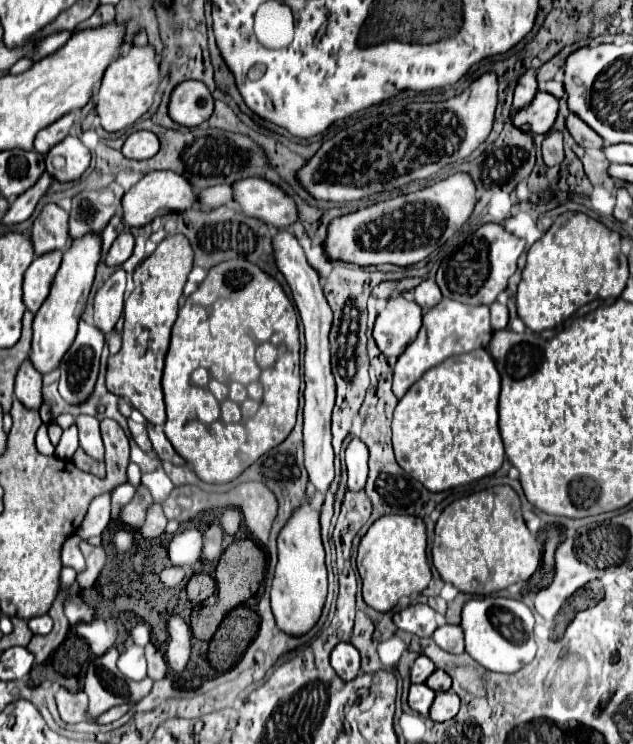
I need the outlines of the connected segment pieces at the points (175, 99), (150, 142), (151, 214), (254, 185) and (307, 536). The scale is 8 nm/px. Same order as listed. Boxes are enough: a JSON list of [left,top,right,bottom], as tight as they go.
[[169,80,215,126],[121,130,159,160],[123,172,197,226],[233,178,297,228],[271,502,327,636]]

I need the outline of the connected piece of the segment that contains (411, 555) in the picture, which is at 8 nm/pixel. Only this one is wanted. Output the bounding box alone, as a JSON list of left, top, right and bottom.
[357,514,431,612]

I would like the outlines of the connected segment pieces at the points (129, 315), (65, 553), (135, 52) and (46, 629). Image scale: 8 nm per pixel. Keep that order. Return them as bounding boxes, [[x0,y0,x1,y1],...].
[[105,234,193,424],[61,534,85,574],[97,44,159,132],[29,614,53,634]]

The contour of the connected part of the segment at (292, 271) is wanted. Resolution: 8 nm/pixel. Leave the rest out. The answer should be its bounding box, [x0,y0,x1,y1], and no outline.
[273,232,335,492]

